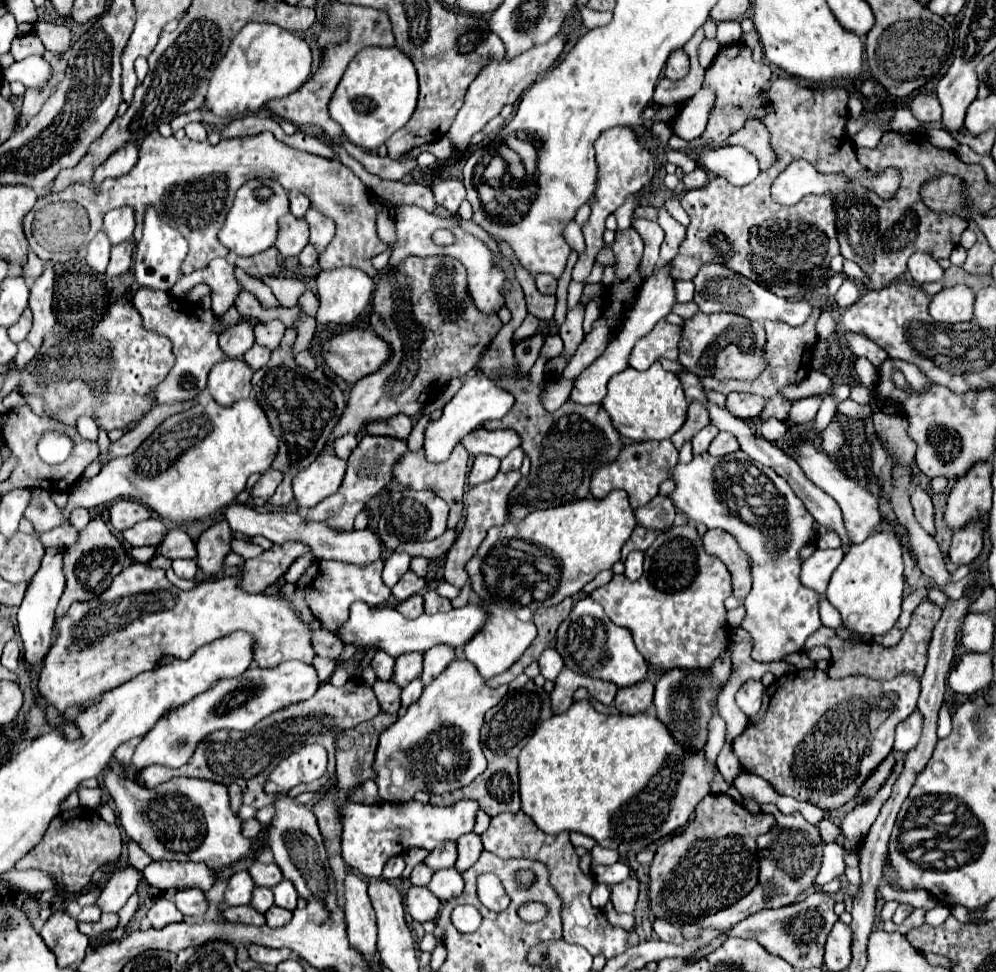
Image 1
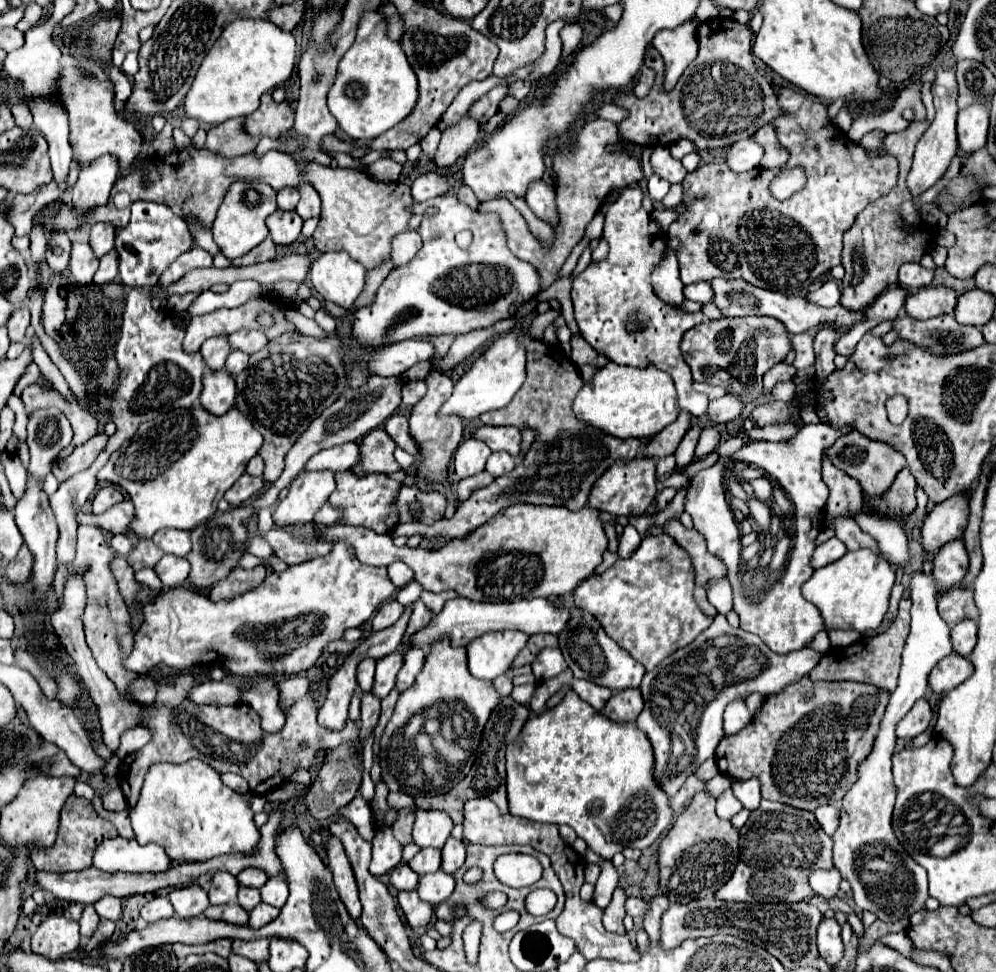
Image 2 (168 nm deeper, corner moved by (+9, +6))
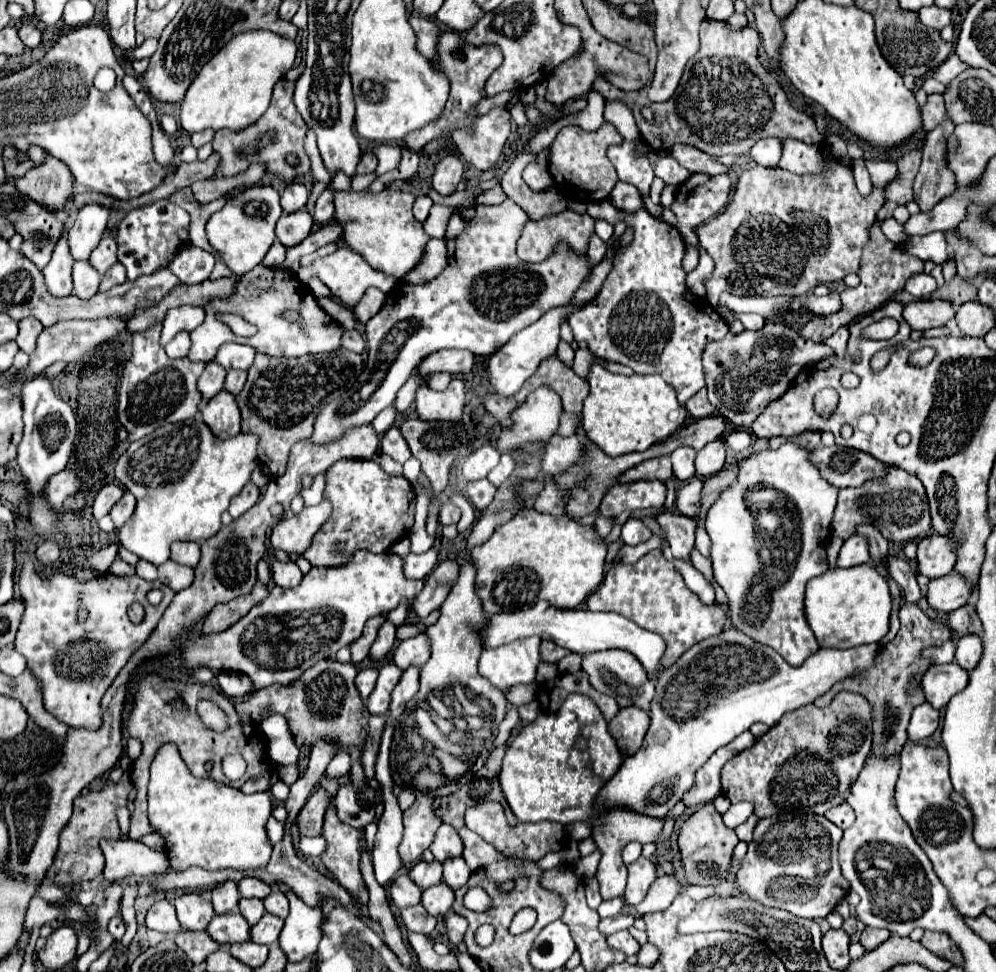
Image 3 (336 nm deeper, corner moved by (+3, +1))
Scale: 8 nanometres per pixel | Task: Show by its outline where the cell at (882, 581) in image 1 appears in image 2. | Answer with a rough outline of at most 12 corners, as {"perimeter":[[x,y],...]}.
{"perimeter":[[847,551],[803,585],[827,629],[877,629],[895,571]]}

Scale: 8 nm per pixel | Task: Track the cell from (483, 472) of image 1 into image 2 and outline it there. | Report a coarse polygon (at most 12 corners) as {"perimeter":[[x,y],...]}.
{"perimeter":[[463,441],[453,459],[457,477],[481,473],[491,449]]}

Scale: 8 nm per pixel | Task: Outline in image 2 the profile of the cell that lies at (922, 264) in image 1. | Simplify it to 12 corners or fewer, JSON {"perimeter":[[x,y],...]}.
{"perimeter":[[921,263],[899,269],[899,285],[907,289],[927,287],[933,271]]}

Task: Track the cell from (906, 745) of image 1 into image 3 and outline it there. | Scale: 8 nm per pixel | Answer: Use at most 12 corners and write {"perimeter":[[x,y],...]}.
{"perimeter":[[923,702],[911,714],[911,742],[925,740],[939,726],[939,712]]}

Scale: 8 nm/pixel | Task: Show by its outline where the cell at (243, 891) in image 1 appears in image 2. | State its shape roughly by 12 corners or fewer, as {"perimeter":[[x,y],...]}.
{"perimeter":[[217,871],[211,881],[211,905],[237,903],[237,877]]}

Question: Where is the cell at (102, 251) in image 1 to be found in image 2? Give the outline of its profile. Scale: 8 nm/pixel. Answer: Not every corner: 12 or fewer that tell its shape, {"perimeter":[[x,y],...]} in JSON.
{"perimeter":[[89,230],[71,233],[69,271],[79,285],[93,281],[99,267]]}

